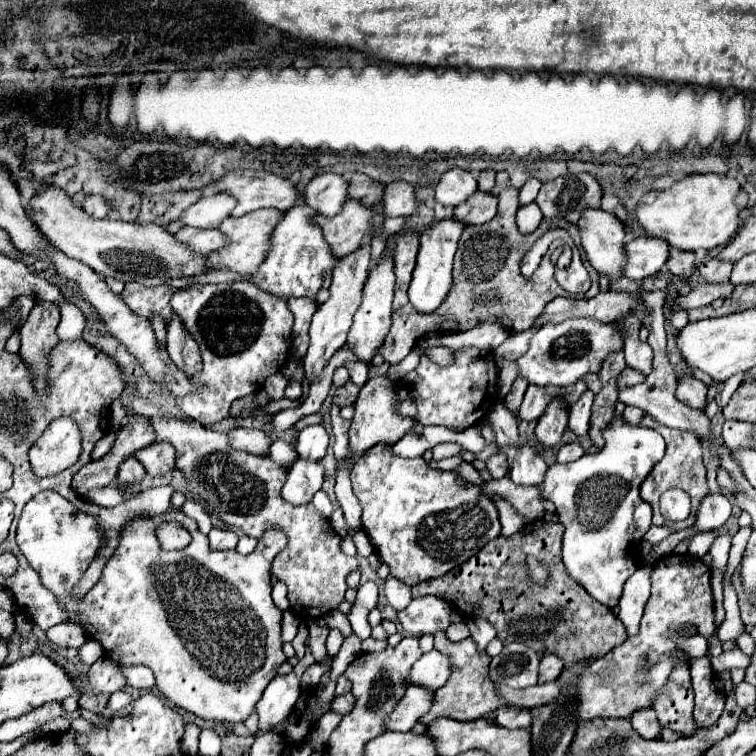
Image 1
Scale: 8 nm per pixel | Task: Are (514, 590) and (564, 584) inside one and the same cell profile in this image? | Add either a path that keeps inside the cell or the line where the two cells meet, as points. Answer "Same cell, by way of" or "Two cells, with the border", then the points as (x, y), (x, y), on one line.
Same cell, by way of (525, 587)

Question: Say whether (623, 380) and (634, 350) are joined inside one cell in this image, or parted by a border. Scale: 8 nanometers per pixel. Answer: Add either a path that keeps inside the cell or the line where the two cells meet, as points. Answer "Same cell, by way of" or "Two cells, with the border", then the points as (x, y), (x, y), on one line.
Two cells, with the border (627, 366), (631, 367), (632, 369), (636, 369), (636, 371), (640, 371), (642, 375), (646, 376)

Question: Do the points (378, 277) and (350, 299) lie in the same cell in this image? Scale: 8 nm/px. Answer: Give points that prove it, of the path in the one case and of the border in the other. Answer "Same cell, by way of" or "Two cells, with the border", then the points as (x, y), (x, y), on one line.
Two cells, with the border (347, 344), (347, 336), (353, 325), (354, 315), (362, 304), (362, 291), (368, 280), (369, 270)

